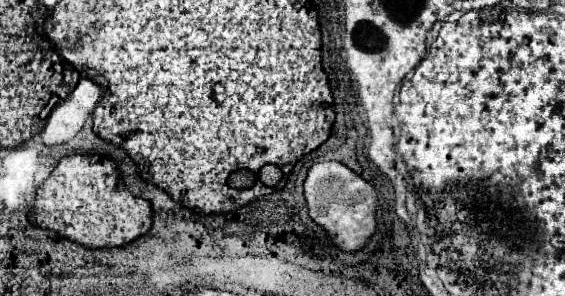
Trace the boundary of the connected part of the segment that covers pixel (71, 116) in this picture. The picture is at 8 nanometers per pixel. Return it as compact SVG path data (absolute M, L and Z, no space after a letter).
M80 79L76 89L66 97L62 105L58 105L42 131L42 139L46 145L58 145L70 141L92 115L94 107L102 97L102 87L94 79Z

